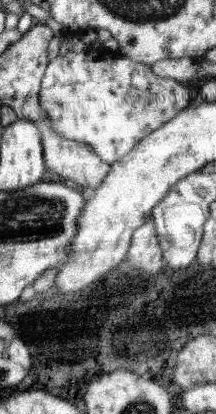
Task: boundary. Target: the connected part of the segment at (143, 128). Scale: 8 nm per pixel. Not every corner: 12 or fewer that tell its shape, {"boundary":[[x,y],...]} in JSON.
{"boundary":[[118,52],[48,62],[52,129],[109,164],[190,105]]}

